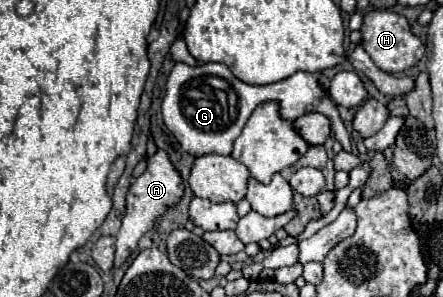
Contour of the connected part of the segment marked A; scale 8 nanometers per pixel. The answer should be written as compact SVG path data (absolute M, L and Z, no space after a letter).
M157 150L147 160L145 172L139 178L135 178L135 182L129 186L125 216L121 220L121 230L119 230L117 240L115 240L115 268L119 268L131 256L131 252L135 250L141 236L155 226L157 218L161 214L165 214L171 206L175 206L183 198L183 188L185 188L183 178L181 178L179 170L173 166L169 154L165 150Z

